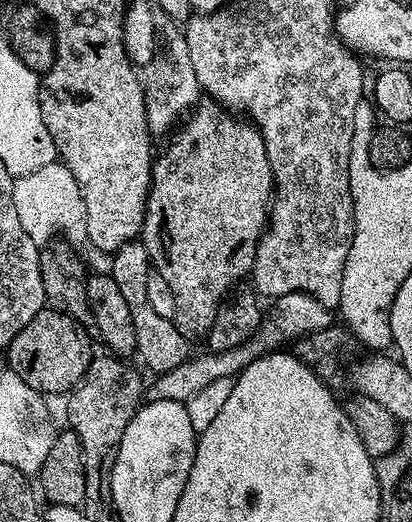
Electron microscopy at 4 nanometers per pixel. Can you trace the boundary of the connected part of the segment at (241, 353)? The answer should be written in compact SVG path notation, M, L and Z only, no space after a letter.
M290 293L284 297L278 298L271 310L266 310L265 316L260 320L258 329L248 341L233 347L229 351L212 353L203 351L200 357L192 356L183 361L173 371L158 374L154 378L155 382L148 384L145 389L146 396L153 401L181 401L186 403L190 397L197 395L209 383L216 379L225 379L226 377L235 377L251 361L256 361L258 357L264 357L266 353L273 353L284 348L283 345L294 343L306 333L316 333L322 329L328 329L333 324L332 310L327 309L313 295L308 293Z

